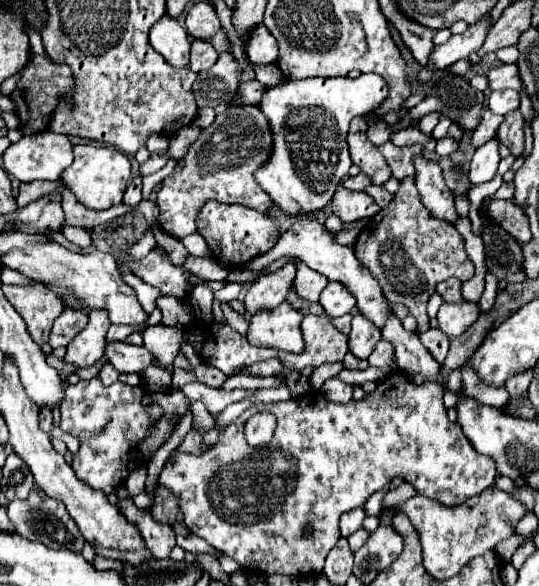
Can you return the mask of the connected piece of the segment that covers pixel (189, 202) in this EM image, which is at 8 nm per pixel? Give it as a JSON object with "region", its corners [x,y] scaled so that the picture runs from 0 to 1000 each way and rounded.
{"region":[[[429,181],[425,195],[432,201],[406,201],[403,198],[391,215],[373,222],[369,235],[354,246],[347,263],[336,273],[328,273],[325,290],[295,317],[295,328],[291,328],[295,372],[291,372],[291,379],[321,406],[340,406],[340,403],[358,399],[365,392],[362,372],[384,341],[399,341],[399,345],[414,345],[414,348],[447,348],[447,352],[462,352],[462,355],[488,362],[488,365],[495,365],[499,355],[506,352],[506,341],[499,338],[499,331],[473,307],[473,290],[484,287],[506,259],[503,215],[499,215],[492,195],[473,181],[447,181],[447,184]]]}

